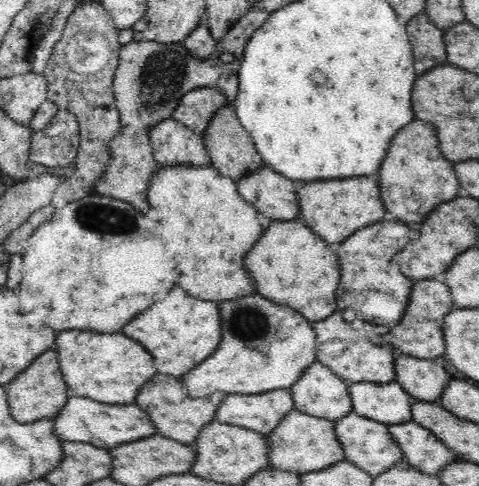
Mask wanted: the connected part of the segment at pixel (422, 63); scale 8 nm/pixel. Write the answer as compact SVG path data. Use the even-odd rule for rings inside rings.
M425 12L415 14L406 28L417 76L424 76L423 72L447 63L443 30L436 27Z

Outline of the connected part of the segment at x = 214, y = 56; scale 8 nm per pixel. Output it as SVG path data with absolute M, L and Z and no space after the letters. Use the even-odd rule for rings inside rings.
M250 9L240 17L229 29L228 32L216 41L215 51L207 59L198 59L182 43L160 43L160 41L132 41L123 44L119 52L119 65L115 70L112 92L115 94L115 102L121 117L121 129L118 136L111 143L110 161L106 169L94 184L94 191L100 195L112 197L132 204L134 208L144 214L149 214L150 203L145 198L149 180L160 168L159 162L154 158L152 143L150 143L149 130L152 126L162 120L172 118L176 107L188 92L195 88L208 87L222 91L224 97L234 106L237 100L238 71L241 60L244 58L244 49L252 33L260 28L261 24L268 18L271 12L267 10Z

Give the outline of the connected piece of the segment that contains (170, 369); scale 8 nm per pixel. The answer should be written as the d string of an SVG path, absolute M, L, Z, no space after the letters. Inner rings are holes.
M176 284L164 300L140 312L124 326L122 332L142 344L154 356L154 364L160 374L182 376L200 361L212 356L212 352L218 348L221 339L218 305L214 301L192 298Z

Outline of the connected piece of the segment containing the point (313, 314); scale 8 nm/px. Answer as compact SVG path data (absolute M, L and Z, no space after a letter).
M273 220L263 230L244 257L244 268L256 282L257 293L270 302L297 310L312 322L327 319L338 309L335 292L341 275L339 257L332 246L301 220Z

